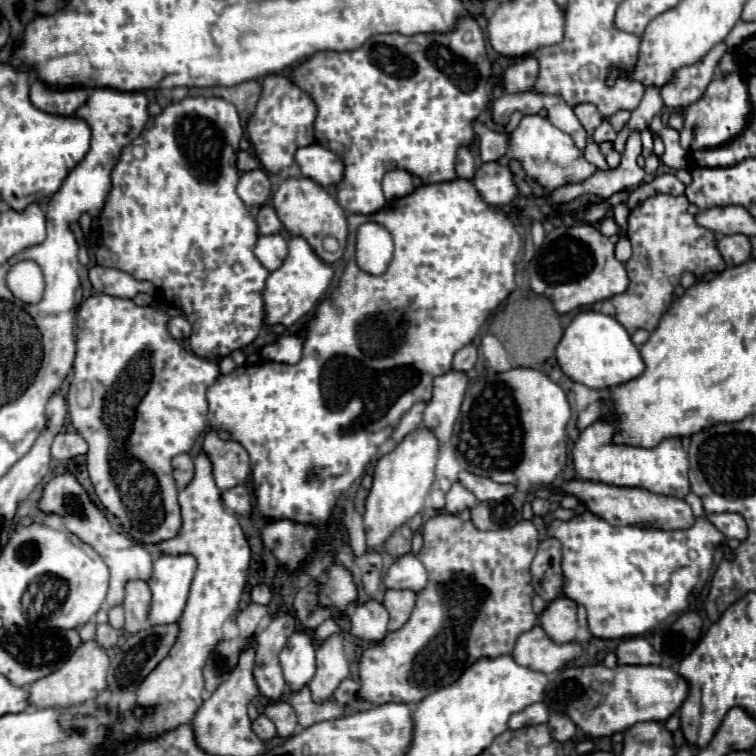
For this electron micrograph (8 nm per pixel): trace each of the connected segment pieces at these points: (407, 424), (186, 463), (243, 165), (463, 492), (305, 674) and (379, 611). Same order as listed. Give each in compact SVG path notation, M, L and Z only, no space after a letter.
M418 401L418 403L414 403L414 405L412 405L412 409L402 417L400 425L396 427L396 431L394 431L394 435L392 435L392 439L394 439L396 443L398 443L398 441L402 441L410 431L416 431L416 429L420 427L424 407L426 407L426 403L424 403L424 401Z
M188 453L178 455L178 457L174 457L172 467L174 467L176 485L178 485L180 489L184 489L184 487L192 481L192 477L194 477L194 461L192 461L192 457L190 457Z
M240 151L238 153L238 169L240 169L240 173L258 169L258 159L252 153L248 153L248 151Z
M454 483L452 489L446 493L446 507L444 509L452 515L458 515L464 509L474 507L474 505L476 505L476 497L468 489L464 489L460 483Z
M298 629L290 635L286 647L282 649L280 663L288 691L298 691L314 677L314 669L316 669L314 645L316 641L312 631Z
M374 599L360 603L352 615L352 633L370 643L380 641L386 635L388 631L386 625L388 625L388 611L382 603Z

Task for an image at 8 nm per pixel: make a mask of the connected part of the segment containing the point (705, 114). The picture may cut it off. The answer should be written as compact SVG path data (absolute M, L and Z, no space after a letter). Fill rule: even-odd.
M726 73L724 77L714 77L706 87L704 95L682 109L672 109L672 113L684 115L684 127L680 131L680 145L686 151L696 151L704 147L718 147L730 139L734 139L746 125L746 115L750 115L750 99L748 89L738 73Z

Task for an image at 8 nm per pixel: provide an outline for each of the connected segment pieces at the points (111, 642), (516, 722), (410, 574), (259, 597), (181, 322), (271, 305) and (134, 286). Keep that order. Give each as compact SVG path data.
M102 623L102 625L98 625L98 629L96 629L96 641L98 641L102 647L106 647L106 649L116 645L118 635L120 635L120 631L114 629L110 623Z
M532 703L524 711L512 715L508 725L510 725L510 729L522 729L522 727L528 727L528 725L546 723L548 717L550 717L550 711L548 711L546 703Z
M410 553L394 561L384 577L384 585L388 589L412 589L416 593L422 591L426 583L428 583L428 575L424 565Z
M256 585L256 587L252 587L250 597L252 597L252 601L258 603L258 605L268 605L270 599L272 599L272 591L270 591L270 587L266 587L266 585Z
M172 317L168 323L168 329L174 339L188 339L192 333L192 327L184 317Z
M302 237L290 239L290 253L280 269L270 273L264 289L264 301L266 301L266 321L270 325L282 323L286 327L298 323L308 311L314 309L314 305L320 301L324 291L330 287L334 277L334 267L324 263L316 251L308 245Z
M92 265L88 269L88 277L90 277L92 287L98 293L128 297L128 299L132 299L138 293L148 293L148 295L156 293L156 287L150 281L136 281L130 273L124 273L124 271L118 271L118 269Z

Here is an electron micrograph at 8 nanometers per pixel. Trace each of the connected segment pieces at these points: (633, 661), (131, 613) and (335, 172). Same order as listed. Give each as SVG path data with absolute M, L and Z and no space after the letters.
M644 637L624 639L616 649L618 663L622 665L660 665L660 655Z
M132 581L126 587L126 599L124 599L124 611L126 611L126 623L124 631L138 633L148 627L148 611L150 611L150 589L144 581Z
M310 145L298 149L296 163L300 165L302 175L314 179L324 187L338 185L344 179L342 161L324 145Z

